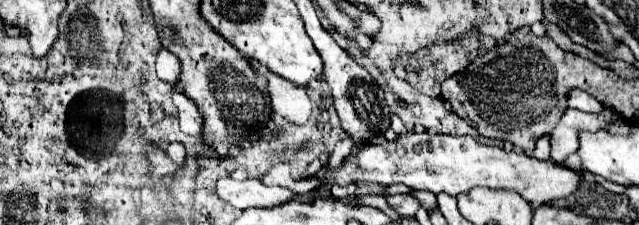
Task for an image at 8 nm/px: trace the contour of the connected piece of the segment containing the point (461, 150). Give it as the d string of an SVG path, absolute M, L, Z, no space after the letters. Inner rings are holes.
M407 132L401 134L395 142L385 144L367 144L357 156L349 156L339 166L323 164L315 174L319 186L315 188L317 198L329 198L333 186L347 186L355 182L371 182L371 184L393 184L401 182L415 190L429 190L433 194L447 192L457 196L461 192L469 192L471 188L485 186L493 190L515 190L531 204L549 204L551 200L567 198L579 186L579 174L563 164L541 162L537 158L529 158L525 154L505 152L497 146L485 146L473 140L471 136L445 136L435 134L417 134Z

